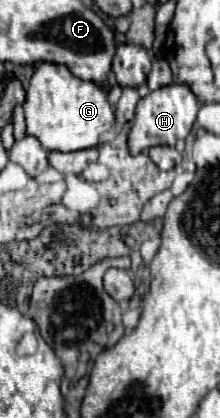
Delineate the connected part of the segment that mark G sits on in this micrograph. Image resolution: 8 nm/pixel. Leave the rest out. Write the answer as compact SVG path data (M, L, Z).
M41 62L35 66L23 110L27 120L27 134L35 136L49 152L75 152L93 148L97 146L99 136L111 130L115 124L115 112L103 88L93 82L79 80L69 72L67 66L51 62Z

